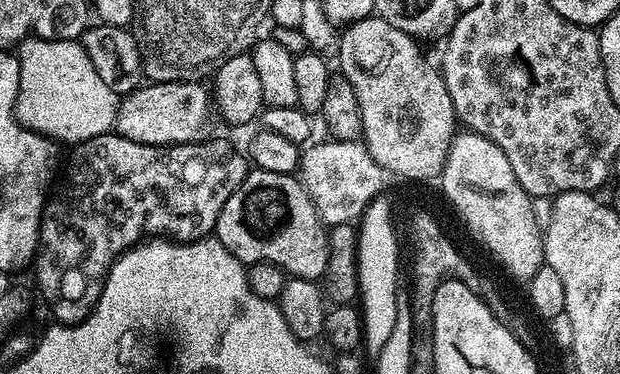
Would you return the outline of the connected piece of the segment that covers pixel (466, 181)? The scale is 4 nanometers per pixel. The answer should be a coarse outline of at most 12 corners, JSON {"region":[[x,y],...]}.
{"region":[[460,131],[441,183],[509,275],[545,267],[541,220],[501,146]]}

